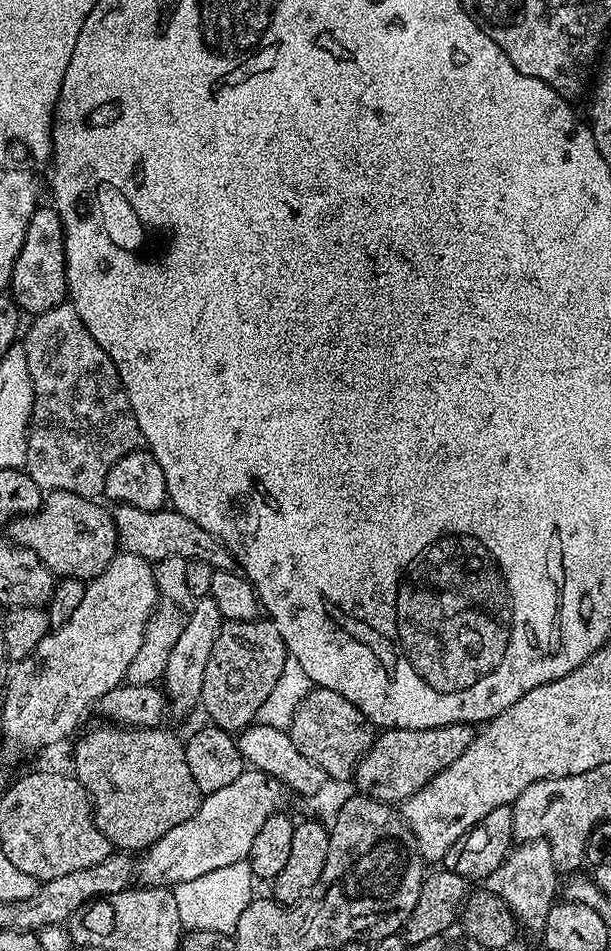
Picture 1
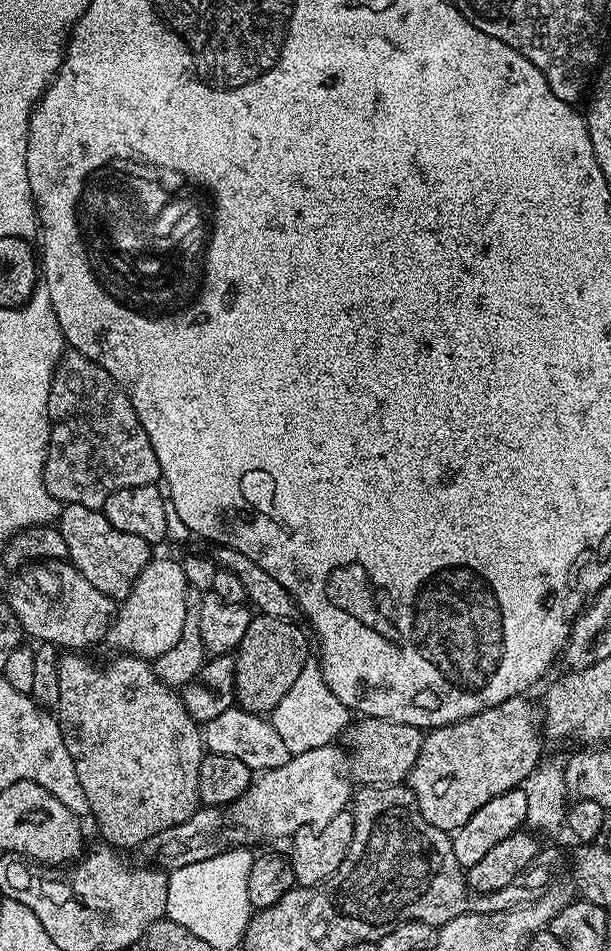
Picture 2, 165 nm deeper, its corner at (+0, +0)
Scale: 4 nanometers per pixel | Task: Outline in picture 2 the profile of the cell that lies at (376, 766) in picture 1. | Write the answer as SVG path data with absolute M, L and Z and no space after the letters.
M523 695L506 698L506 702L498 702L498 706L490 706L453 724L433 728L425 735L418 762L414 762L406 783L416 796L422 818L426 818L430 826L438 826L438 830L449 834L455 832L470 822L470 814L474 814L474 810L486 806L486 802L490 802L490 798L498 798L498 794L521 787L529 774L536 770L536 765L542 760L542 724L537 709L535 712L531 702L524 699L528 698Z

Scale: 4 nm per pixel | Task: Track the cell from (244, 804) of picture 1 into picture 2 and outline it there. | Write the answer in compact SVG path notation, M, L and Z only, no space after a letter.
M335 743L319 746L318 749L293 755L284 766L277 769L261 771L252 781L252 785L231 805L232 820L248 836L256 840L280 840L291 838L304 824L323 825L339 812L349 807L354 796L354 784L350 779L350 768L346 763L346 752L343 747L336 748Z

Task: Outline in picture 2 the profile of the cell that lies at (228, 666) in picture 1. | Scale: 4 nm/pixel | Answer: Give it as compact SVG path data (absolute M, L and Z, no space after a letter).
M253 615L250 626L246 626L246 634L242 634L242 642L234 649L234 690L239 707L257 714L272 713L289 693L310 657L309 633L305 632L292 620Z

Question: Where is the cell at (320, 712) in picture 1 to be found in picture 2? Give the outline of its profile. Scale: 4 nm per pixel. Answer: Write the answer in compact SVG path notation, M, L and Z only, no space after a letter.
M365 716L359 722L361 724L353 723L346 732L351 779L360 786L398 784L407 781L414 762L418 762L425 733L414 726L406 726L373 716Z

